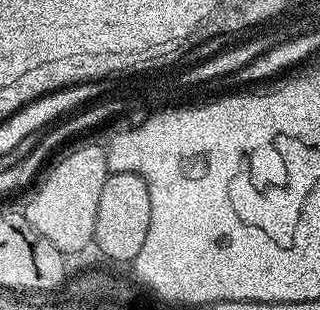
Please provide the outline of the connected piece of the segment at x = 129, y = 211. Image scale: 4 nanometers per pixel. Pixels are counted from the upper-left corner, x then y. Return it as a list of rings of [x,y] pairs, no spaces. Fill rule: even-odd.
[[[112,173],[102,187],[102,199],[98,203],[95,248],[100,248],[112,261],[130,263],[142,251],[142,243],[146,243],[146,235],[149,231],[148,185],[136,173]]]

